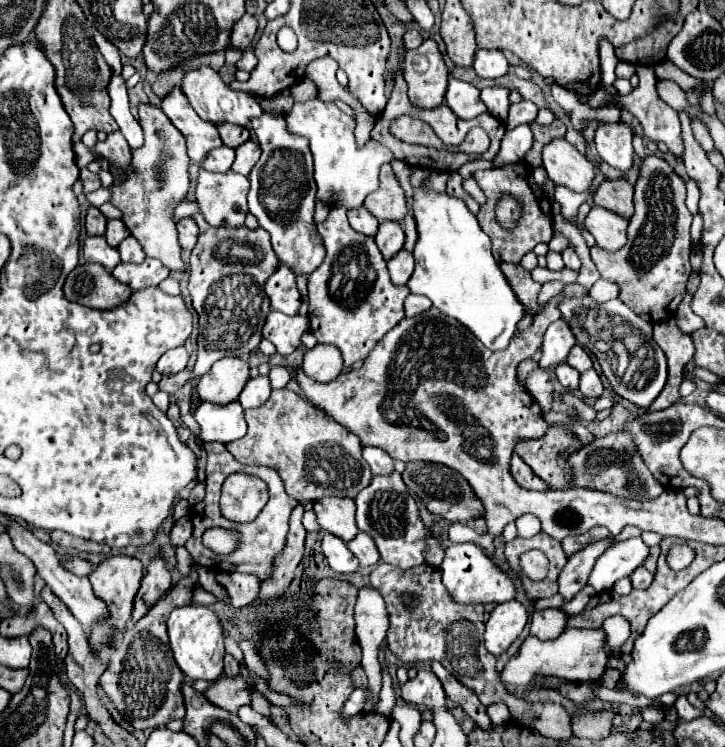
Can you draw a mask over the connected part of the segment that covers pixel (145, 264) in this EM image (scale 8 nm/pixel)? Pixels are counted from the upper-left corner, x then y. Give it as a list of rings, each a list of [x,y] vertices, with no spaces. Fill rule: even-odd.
[[[145,258],[141,264],[117,264],[111,272],[121,284],[127,284],[133,290],[157,286],[161,280],[169,276],[169,268],[165,268],[159,260]]]

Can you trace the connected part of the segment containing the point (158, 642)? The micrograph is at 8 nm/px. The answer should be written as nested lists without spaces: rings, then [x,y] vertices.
[[[191,570],[191,574],[183,576],[139,622],[127,628],[127,632],[123,634],[123,642],[113,650],[111,662],[99,680],[113,706],[135,730],[153,730],[165,726],[169,720],[181,720],[185,716],[185,700],[181,694],[185,674],[175,664],[169,640],[165,640],[165,622],[171,610],[191,604],[195,580],[197,572]]]

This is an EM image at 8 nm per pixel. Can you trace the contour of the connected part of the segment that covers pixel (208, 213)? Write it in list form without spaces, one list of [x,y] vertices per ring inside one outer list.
[[[199,170],[195,196],[199,212],[211,226],[243,226],[247,216],[247,192],[249,180],[243,174],[233,170],[223,174]]]

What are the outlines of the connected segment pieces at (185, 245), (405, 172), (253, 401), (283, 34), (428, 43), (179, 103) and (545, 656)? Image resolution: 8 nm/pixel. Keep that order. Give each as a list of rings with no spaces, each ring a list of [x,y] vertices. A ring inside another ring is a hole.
[[[183,218],[179,224],[177,224],[177,230],[179,230],[179,244],[183,250],[193,250],[195,242],[197,242],[197,236],[199,236],[199,228],[197,224],[191,220],[191,218]]]
[[[395,160],[395,162],[391,162],[391,166],[393,166],[395,174],[397,174],[397,180],[399,180],[401,188],[403,188],[403,190],[405,190],[405,194],[407,194],[407,204],[411,204],[413,190],[411,190],[411,184],[409,184],[409,168],[407,168],[407,164],[405,164],[405,162]]]
[[[255,376],[243,388],[239,402],[241,402],[243,408],[255,408],[255,406],[261,406],[263,402],[267,402],[269,394],[271,394],[269,378],[267,376]]]
[[[283,27],[277,34],[277,42],[285,52],[293,52],[298,45],[298,40],[292,29]]]
[[[427,38],[419,48],[405,52],[403,78],[409,86],[411,104],[415,104],[419,108],[435,108],[445,100],[449,70],[443,62],[441,52],[437,50],[435,40]],[[417,56],[425,56],[429,60],[429,68],[425,72],[415,70],[413,60]]]
[[[175,88],[169,92],[169,96],[161,102],[165,116],[171,120],[171,124],[185,136],[191,164],[199,164],[205,160],[205,156],[221,146],[219,134],[215,134],[215,126],[209,122],[203,122],[191,104],[187,102],[187,96]]]
[[[565,628],[565,632],[557,638],[557,640],[547,640],[541,642],[535,636],[527,636],[521,644],[521,654],[513,656],[503,674],[501,680],[507,684],[531,684],[535,674],[543,674],[543,676],[557,676],[557,678],[565,678],[571,682],[597,682],[605,668],[609,666],[609,652],[603,650],[607,642],[607,634],[603,628],[595,628],[595,630],[577,630],[577,628]]]

